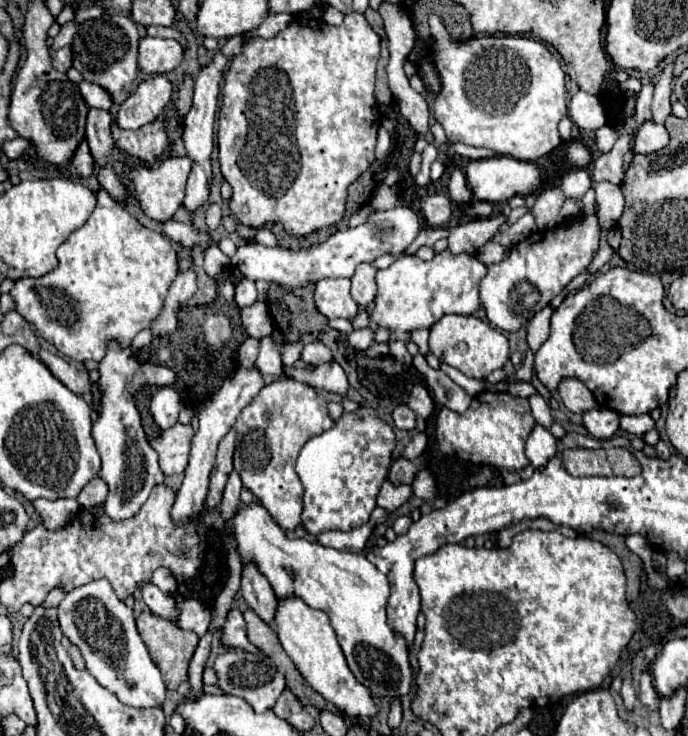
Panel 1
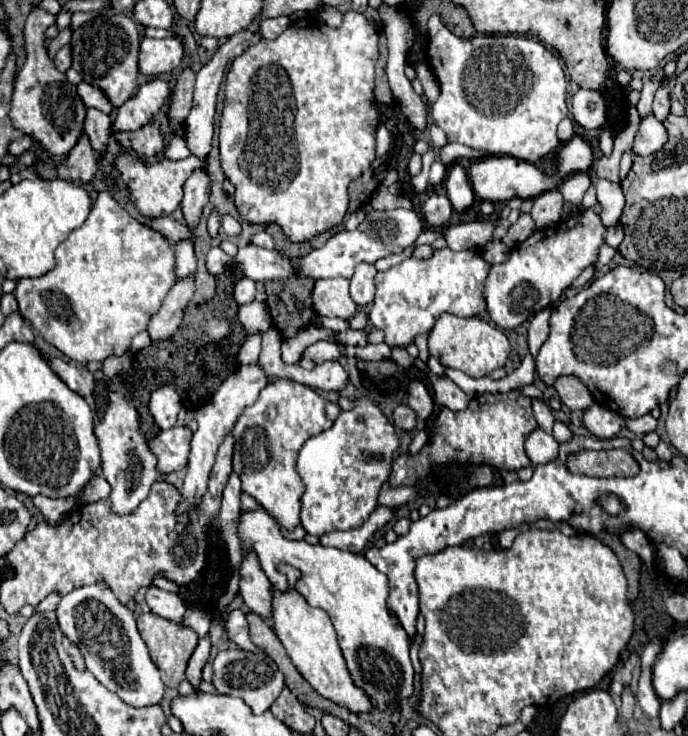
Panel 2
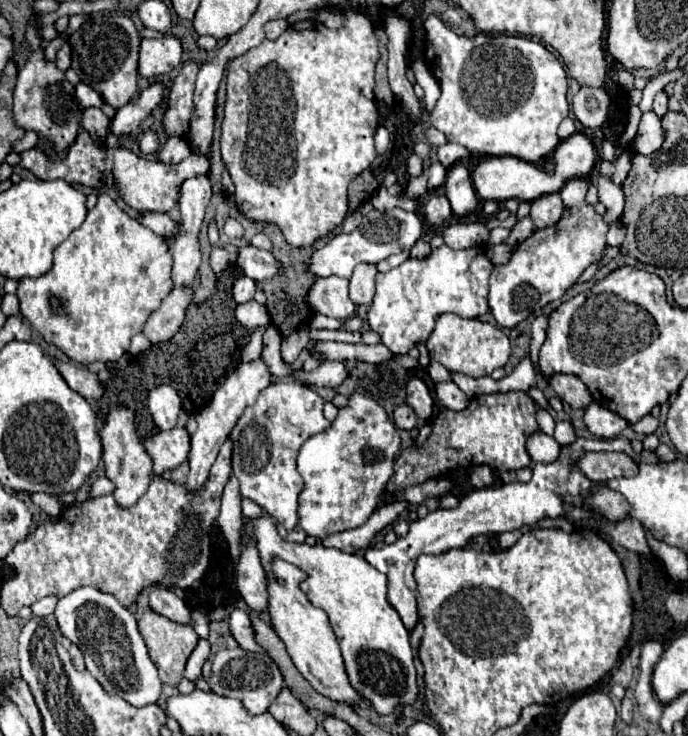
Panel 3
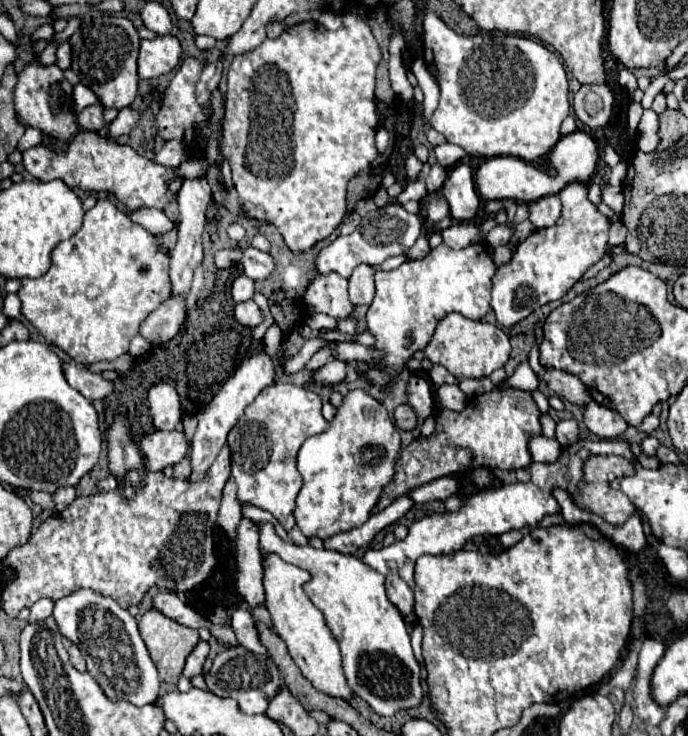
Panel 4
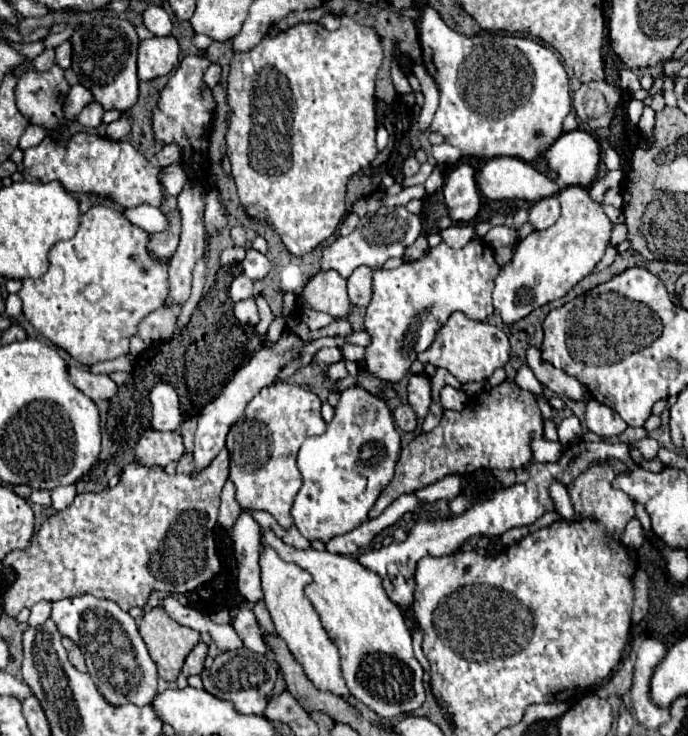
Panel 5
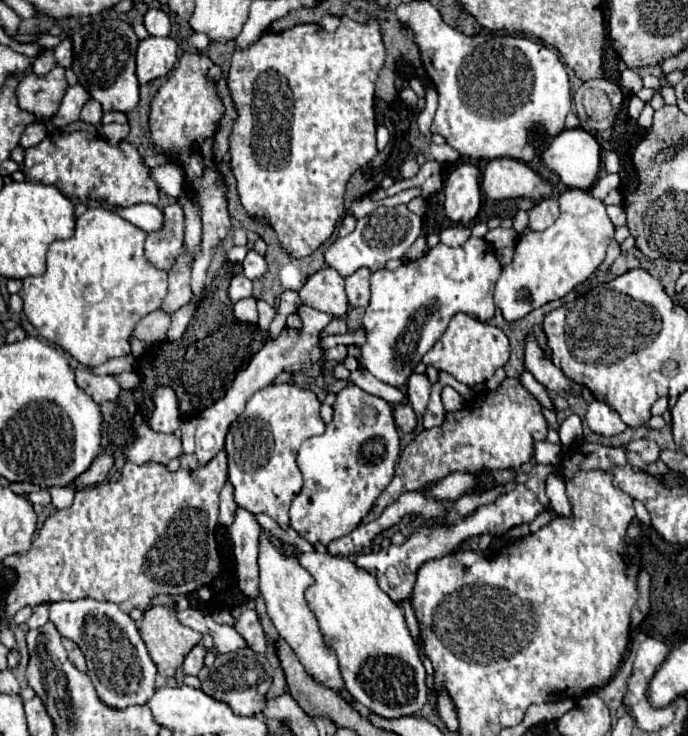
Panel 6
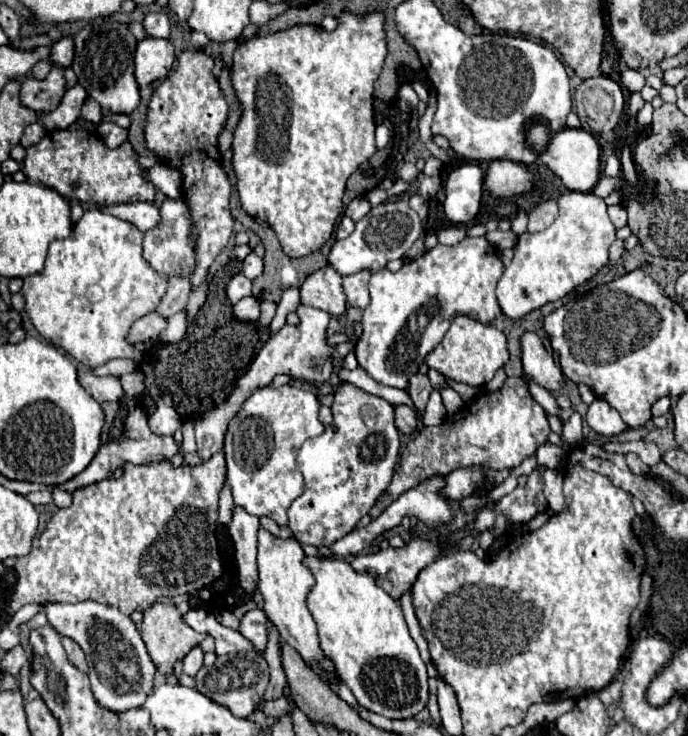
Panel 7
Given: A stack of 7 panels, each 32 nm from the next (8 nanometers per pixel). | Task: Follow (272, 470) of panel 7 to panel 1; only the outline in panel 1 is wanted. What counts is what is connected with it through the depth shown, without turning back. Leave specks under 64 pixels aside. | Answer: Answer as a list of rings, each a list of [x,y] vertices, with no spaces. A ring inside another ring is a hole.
[[[280,378],[280,380],[274,380],[272,384],[264,386],[258,392],[258,396],[240,412],[240,416],[234,424],[234,428],[240,436],[240,442],[238,442],[236,452],[234,452],[234,470],[240,474],[242,484],[248,490],[252,490],[252,494],[270,512],[274,522],[284,530],[294,530],[296,526],[302,524],[302,494],[304,494],[304,488],[300,484],[300,478],[294,472],[296,458],[298,458],[304,442],[308,442],[308,438],[312,438],[316,434],[322,434],[324,430],[330,430],[332,426],[334,426],[334,422],[328,416],[328,402],[324,398],[320,398],[310,384],[298,382],[294,378],[288,378],[288,380]]]

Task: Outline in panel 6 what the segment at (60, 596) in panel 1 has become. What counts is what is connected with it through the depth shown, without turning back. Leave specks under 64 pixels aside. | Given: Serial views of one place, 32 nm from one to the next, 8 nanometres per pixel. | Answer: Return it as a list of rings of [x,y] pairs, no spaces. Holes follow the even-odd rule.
[[[44,602],[44,604],[34,606],[34,612],[32,612],[30,620],[28,620],[28,626],[38,628],[38,626],[44,626],[46,622],[48,622],[48,604]]]

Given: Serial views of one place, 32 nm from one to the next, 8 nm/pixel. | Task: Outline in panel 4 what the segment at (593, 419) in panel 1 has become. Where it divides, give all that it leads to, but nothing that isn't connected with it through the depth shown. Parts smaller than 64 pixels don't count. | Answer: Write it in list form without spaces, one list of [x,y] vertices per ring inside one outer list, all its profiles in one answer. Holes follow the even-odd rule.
[[[594,400],[586,406],[584,424],[592,434],[600,438],[618,438],[628,428],[628,424],[624,422],[624,418],[620,418],[620,414],[616,414],[606,406],[600,406]]]

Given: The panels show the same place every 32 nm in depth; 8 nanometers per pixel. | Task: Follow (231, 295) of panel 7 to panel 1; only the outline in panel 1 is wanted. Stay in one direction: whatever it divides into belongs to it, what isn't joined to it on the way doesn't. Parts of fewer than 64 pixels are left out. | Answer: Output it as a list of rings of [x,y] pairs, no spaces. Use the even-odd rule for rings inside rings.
[[[242,280],[236,284],[236,296],[234,296],[238,308],[246,308],[258,302],[258,294],[256,294],[256,286],[252,280]]]

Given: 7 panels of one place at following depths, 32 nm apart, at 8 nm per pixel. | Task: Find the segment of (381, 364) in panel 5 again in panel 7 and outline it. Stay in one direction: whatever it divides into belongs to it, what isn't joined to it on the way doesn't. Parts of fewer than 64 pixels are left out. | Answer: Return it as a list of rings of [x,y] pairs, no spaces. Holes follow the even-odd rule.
[[[466,238],[456,246],[438,244],[416,260],[406,262],[398,272],[380,270],[370,278],[370,306],[362,316],[362,340],[356,344],[358,364],[370,372],[374,380],[384,386],[408,388],[408,378],[418,372],[424,356],[442,340],[450,322],[458,314],[466,314],[478,322],[490,322],[498,316],[500,306],[494,296],[498,278],[502,276],[504,266],[496,254],[496,248],[486,238]]]

